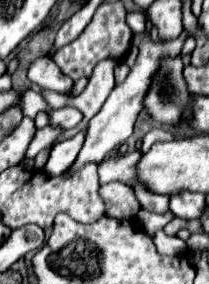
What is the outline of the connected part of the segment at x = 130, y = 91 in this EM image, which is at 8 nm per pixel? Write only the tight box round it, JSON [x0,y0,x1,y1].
[66,30,190,174]

